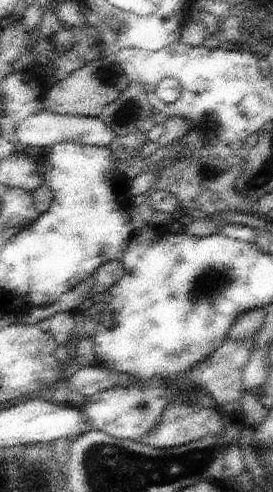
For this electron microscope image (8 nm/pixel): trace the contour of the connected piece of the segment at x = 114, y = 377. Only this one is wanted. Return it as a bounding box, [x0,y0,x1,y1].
[64,367,135,398]

